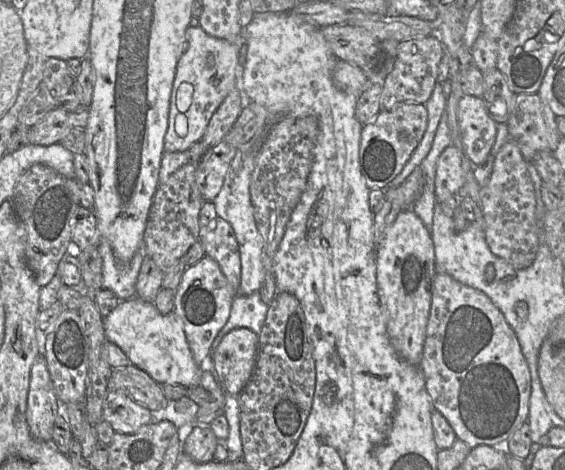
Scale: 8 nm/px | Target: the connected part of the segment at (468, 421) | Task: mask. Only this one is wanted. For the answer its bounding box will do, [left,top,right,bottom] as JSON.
[420,272,531,449]

